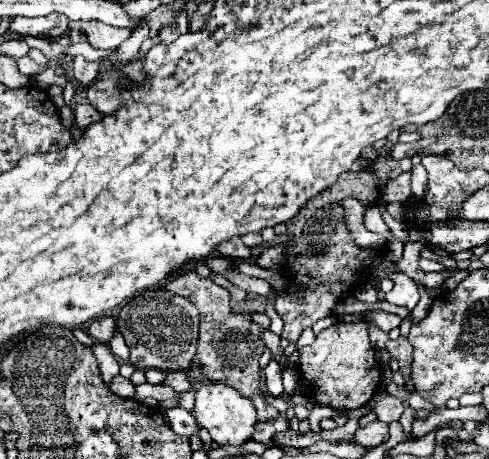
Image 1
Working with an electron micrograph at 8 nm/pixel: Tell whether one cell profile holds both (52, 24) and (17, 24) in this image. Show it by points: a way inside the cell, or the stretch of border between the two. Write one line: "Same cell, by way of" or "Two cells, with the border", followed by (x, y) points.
Same cell, by way of (34, 22)

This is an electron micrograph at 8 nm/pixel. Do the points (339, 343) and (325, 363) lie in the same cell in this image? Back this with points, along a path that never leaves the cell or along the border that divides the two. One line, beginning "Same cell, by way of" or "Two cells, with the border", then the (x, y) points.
Same cell, by way of (326, 363)

